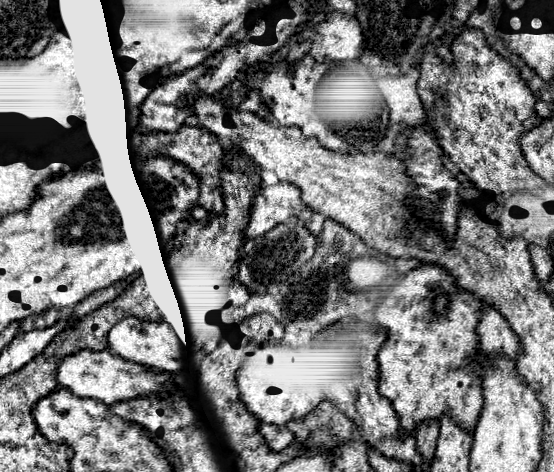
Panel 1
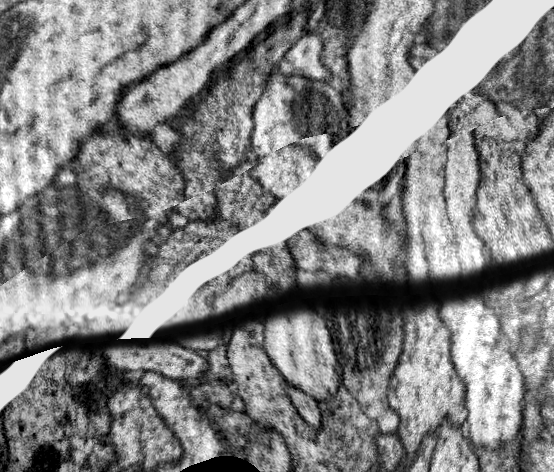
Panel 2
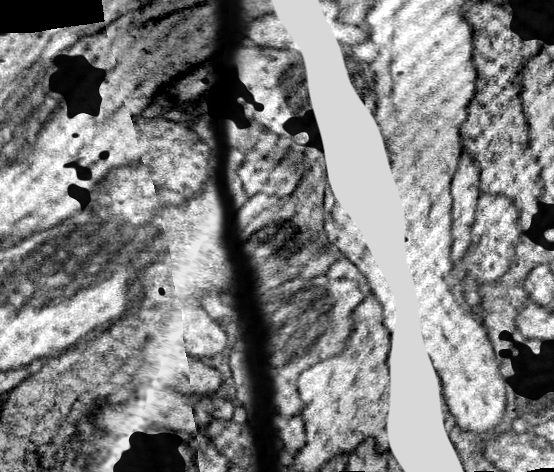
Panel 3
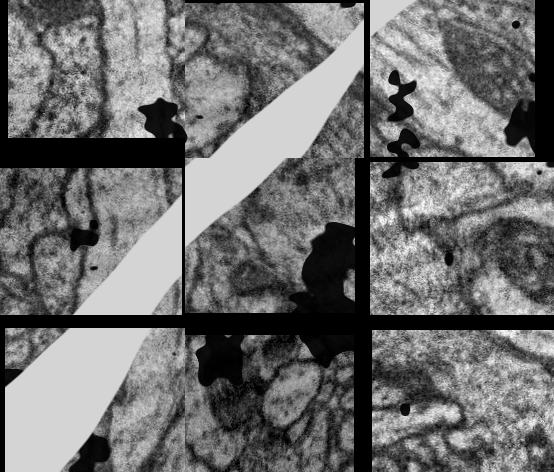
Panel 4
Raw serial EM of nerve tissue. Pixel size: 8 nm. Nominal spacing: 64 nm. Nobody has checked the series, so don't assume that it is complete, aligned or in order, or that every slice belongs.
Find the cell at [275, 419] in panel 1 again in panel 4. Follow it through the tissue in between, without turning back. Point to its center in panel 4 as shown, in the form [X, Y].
[287, 396]

